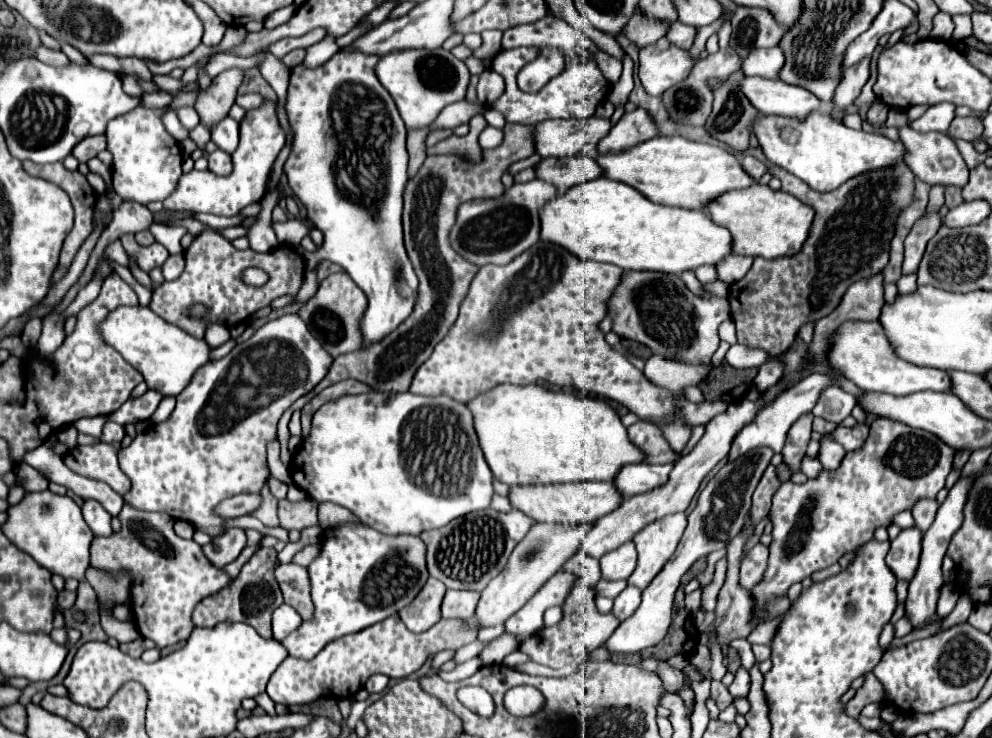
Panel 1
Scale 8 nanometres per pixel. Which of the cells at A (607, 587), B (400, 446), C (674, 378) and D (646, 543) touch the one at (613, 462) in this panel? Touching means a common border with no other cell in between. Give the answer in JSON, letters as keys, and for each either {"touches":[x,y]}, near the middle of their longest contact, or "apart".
{"A":"apart","B":{"touches":[478,441]},"C":"apart","D":"apart"}

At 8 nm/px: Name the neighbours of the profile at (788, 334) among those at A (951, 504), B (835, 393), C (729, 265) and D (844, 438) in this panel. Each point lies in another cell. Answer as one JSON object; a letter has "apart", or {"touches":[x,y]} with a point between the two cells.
{"A":"apart","B":"apart","C":{"touches":[745,274]},"D":"apart"}

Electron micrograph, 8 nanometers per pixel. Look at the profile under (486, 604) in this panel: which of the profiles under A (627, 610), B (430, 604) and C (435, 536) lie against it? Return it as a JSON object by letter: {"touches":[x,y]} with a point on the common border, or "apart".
{"A":"apart","B":"apart","C":{"touches":[508,558]}}

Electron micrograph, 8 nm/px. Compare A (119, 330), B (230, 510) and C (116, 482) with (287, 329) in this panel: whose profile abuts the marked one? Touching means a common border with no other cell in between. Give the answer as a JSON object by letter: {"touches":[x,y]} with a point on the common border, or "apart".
{"A":{"touches":[191,378]},"B":{"touches":[231,497]},"C":{"touches":[123,473]}}

